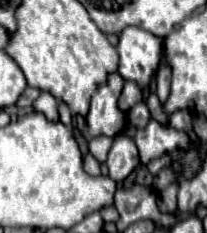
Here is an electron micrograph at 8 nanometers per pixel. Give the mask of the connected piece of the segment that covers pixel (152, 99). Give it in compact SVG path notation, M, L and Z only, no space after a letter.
M148 93L146 95L146 105L148 105L148 109L150 109L150 113L152 113L152 117L156 121L160 121L160 123L166 123L168 121L168 115L162 111L162 105L160 105L156 93Z

